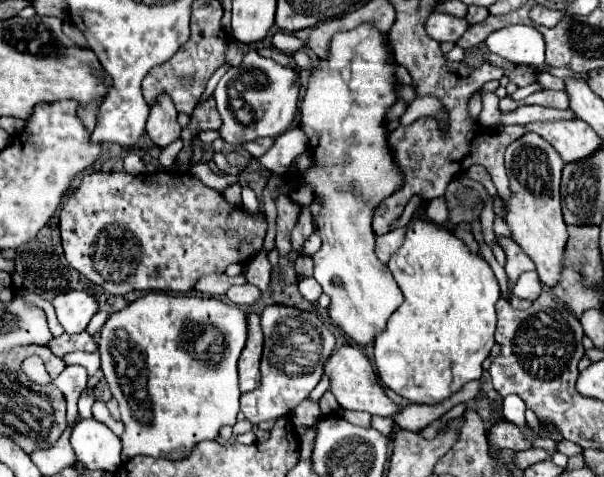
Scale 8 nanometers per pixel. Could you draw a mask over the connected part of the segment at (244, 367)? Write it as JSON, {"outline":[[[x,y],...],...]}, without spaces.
{"outline":[[[257,313],[247,315],[247,343],[239,357],[239,385],[241,391],[253,391],[259,387],[259,359],[263,351],[263,331]]]}

